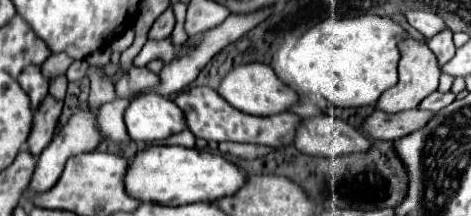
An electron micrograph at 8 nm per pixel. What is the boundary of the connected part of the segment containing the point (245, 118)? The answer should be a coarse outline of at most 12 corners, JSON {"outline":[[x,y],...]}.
{"outline":[[213,88],[181,92],[195,138],[269,148],[295,138],[299,116],[251,116]]}

